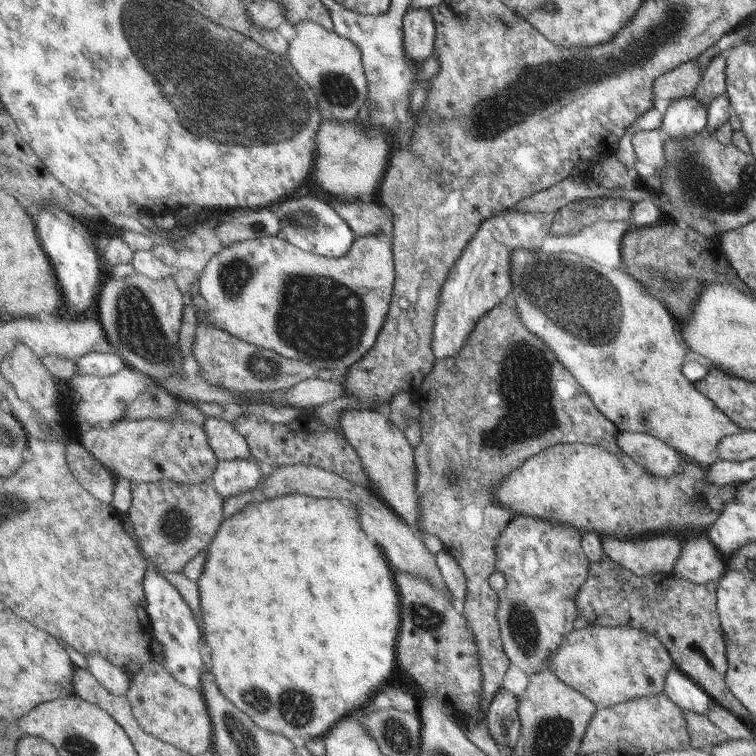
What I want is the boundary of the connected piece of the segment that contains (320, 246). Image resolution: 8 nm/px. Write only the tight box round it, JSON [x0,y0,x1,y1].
[280,195,356,258]

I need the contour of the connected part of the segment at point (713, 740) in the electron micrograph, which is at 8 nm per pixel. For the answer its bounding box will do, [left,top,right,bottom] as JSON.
[684,710,730,751]

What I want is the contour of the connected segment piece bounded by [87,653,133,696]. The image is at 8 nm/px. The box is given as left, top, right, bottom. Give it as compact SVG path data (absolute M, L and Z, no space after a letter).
M102 653L88 655L89 670L110 692L118 696L128 695L133 683L132 675L126 668L112 662Z

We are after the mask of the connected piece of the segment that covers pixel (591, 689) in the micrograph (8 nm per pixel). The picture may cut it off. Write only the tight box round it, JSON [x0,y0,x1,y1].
[548,627,674,707]

